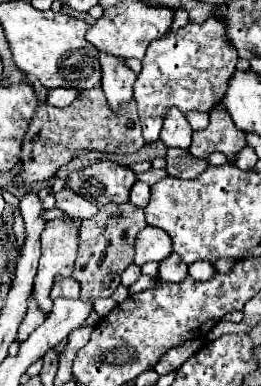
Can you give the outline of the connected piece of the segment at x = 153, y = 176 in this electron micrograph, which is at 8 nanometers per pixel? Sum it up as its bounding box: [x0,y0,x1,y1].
[136,168,167,185]

